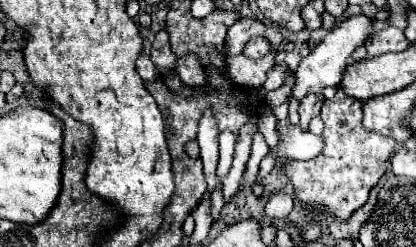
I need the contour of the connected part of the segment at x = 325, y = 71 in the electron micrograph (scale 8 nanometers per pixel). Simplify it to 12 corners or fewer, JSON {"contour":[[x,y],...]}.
{"contour":[[366,16],[338,24],[294,72],[302,100],[338,86],[350,54],[372,34]]}

